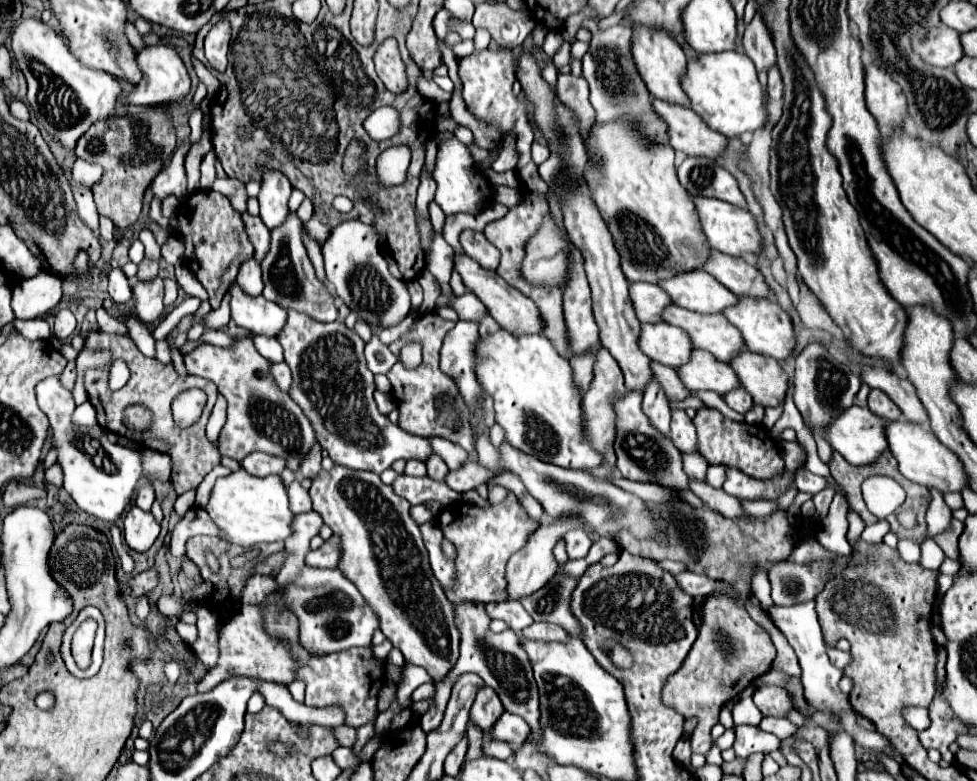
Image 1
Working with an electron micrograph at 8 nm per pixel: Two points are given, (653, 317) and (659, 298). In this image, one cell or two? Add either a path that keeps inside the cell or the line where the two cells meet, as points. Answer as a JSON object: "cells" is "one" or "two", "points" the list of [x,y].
{"cells":"one","points":[[649,309]]}

